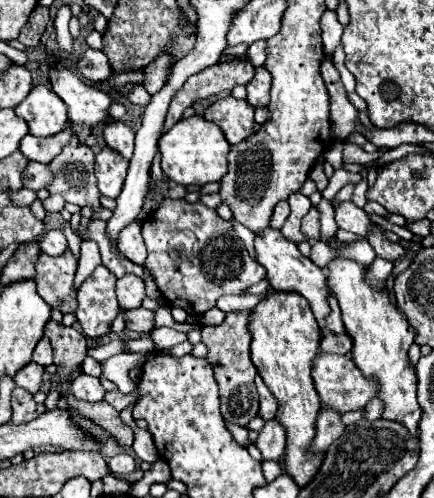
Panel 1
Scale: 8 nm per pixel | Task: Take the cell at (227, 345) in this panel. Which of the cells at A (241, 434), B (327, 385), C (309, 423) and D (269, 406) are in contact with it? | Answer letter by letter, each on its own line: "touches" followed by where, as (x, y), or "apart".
A: touches (237, 425)
B: apart
C: touches (249, 344)
D: touches (257, 393)

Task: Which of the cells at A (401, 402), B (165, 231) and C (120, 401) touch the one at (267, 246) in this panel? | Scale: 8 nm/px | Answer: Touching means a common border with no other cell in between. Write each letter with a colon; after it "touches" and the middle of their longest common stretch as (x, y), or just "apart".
A: touches (325, 278)
B: touches (263, 267)
C: apart

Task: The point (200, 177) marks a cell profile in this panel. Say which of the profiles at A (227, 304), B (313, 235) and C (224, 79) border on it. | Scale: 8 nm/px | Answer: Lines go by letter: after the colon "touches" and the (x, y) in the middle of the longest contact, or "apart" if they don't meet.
A: apart
B: apart
C: touches (173, 124)

